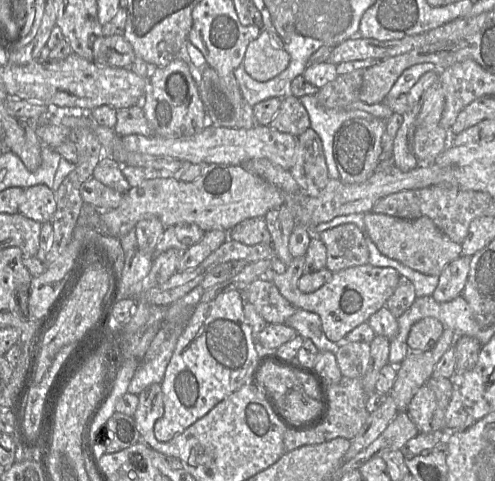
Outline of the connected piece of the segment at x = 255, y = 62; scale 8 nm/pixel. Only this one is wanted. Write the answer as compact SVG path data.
M262 29L259 37L248 45L243 60L246 72L259 82L275 78L289 63L288 52L273 44L266 29Z

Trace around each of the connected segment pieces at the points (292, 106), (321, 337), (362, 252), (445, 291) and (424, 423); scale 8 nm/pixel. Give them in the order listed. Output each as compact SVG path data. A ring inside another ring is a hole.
M290 94L282 98L279 111L269 126L280 132L298 137L311 127L311 122L300 99Z
M297 309L284 324L293 328L303 339L311 340L320 352L337 353L339 344L326 337L318 314Z
M354 223L322 231L318 236L327 250L326 267L333 273L368 263L369 249L363 233Z
M461 255L443 269L433 293L437 302L449 302L463 294L470 270L470 259L469 256Z
M431 377L416 392L407 412L419 432L447 432L445 413L452 393L450 379L435 377Z

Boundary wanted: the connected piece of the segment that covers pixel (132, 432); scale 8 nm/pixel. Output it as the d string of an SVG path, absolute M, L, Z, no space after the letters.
M117 411L108 419L106 426L100 432L101 438L107 437L104 441L99 442L100 445L106 447L107 453L119 452L143 442L133 416Z

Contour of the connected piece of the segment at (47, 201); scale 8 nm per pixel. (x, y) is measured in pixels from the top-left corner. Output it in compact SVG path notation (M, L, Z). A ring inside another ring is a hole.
M43 184L24 189L18 212L39 223L51 222L56 211L55 191Z

